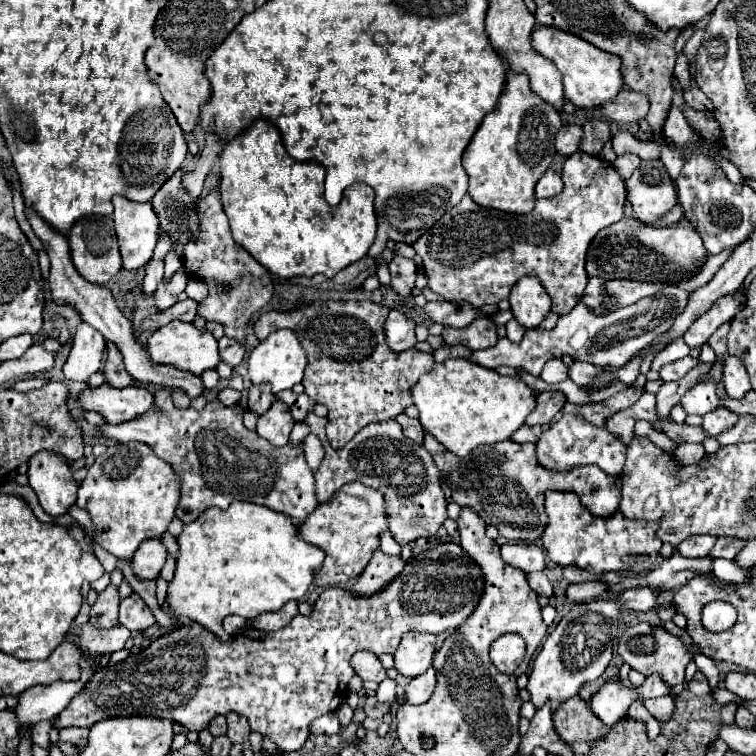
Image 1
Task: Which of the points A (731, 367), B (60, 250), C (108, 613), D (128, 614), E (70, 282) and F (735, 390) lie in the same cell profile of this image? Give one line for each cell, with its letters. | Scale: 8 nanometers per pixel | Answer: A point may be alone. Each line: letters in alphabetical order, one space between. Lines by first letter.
A F
B E
C
D

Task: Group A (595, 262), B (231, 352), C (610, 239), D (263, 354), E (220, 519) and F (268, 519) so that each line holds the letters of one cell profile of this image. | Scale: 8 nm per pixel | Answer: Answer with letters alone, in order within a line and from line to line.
A C
B
D
E F

